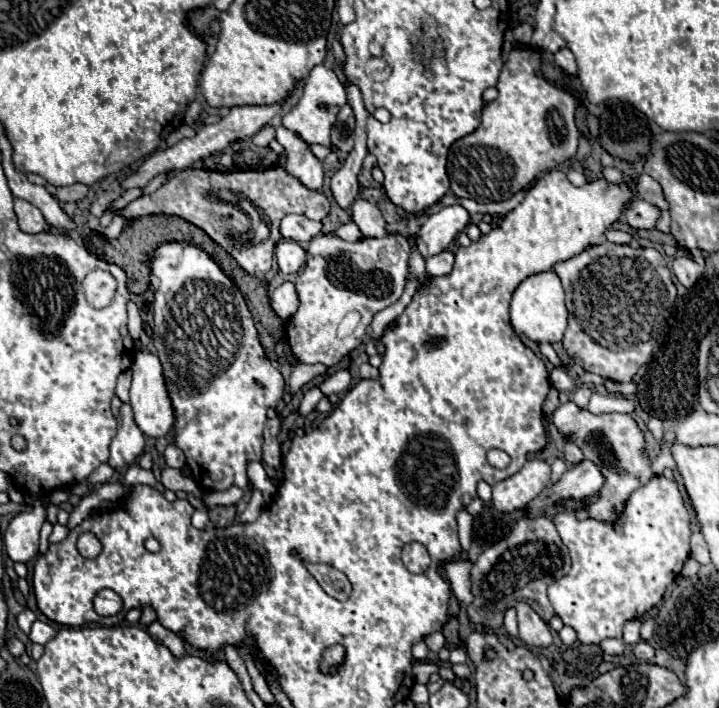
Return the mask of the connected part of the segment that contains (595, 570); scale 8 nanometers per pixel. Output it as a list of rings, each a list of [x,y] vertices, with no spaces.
[[[652,477],[644,487],[636,489],[626,503],[626,509],[616,523],[600,523],[596,519],[576,519],[570,511],[560,511],[552,517],[562,543],[568,547],[572,557],[570,571],[548,587],[548,599],[554,613],[564,625],[572,627],[580,643],[600,643],[610,637],[622,637],[622,627],[630,619],[640,619],[648,613],[664,595],[668,585],[682,571],[684,561],[690,555],[690,519],[680,497],[678,485],[666,477]]]

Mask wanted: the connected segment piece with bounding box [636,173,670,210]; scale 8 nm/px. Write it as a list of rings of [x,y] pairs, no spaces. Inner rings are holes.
[[[645,173],[640,174],[637,177],[636,188],[637,193],[639,193],[639,196],[643,200],[657,206],[662,210],[670,209],[668,202],[664,198],[661,186],[649,175]]]

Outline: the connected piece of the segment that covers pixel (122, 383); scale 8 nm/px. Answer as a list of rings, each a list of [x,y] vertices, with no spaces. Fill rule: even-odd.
[[[124,371],[124,373],[118,377],[116,397],[118,397],[122,403],[128,403],[128,387],[130,387],[130,379],[132,379],[132,373],[130,373],[130,371]]]

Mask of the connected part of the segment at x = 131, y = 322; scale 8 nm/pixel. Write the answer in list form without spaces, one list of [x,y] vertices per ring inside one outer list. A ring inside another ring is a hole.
[[[130,301],[127,305],[128,311],[128,330],[133,340],[140,339],[141,334],[144,332],[143,321],[140,316],[140,310],[137,305]]]

